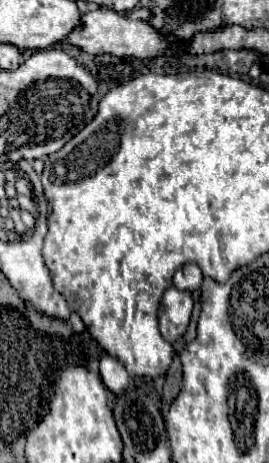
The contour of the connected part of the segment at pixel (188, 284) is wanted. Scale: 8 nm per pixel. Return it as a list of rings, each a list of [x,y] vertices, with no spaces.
[[[184,264],[182,268],[176,270],[174,274],[174,286],[180,288],[180,290],[198,290],[200,284],[202,284],[202,272],[198,268],[198,264]]]

